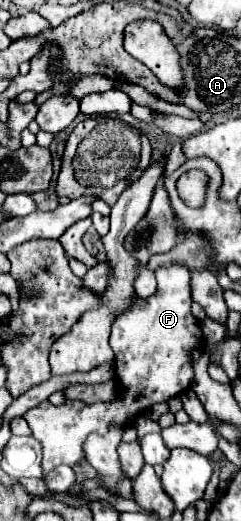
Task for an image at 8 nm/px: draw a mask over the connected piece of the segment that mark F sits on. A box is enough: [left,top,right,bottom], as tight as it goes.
[25,264,203,476]

